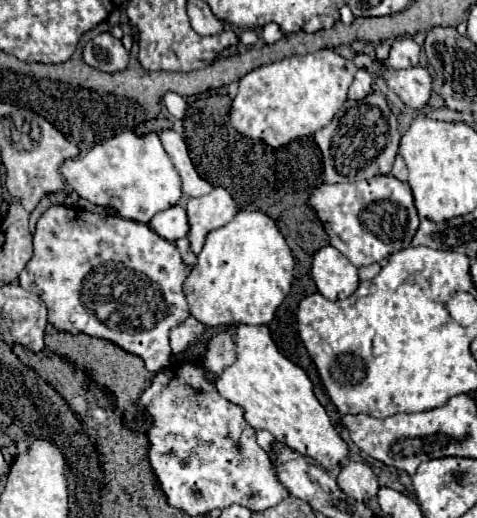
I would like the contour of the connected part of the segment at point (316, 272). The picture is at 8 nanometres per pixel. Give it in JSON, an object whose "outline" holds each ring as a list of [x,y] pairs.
{"outline":[[[328,245],[314,255],[312,279],[326,299],[338,301],[356,291],[358,269],[338,249]]]}

